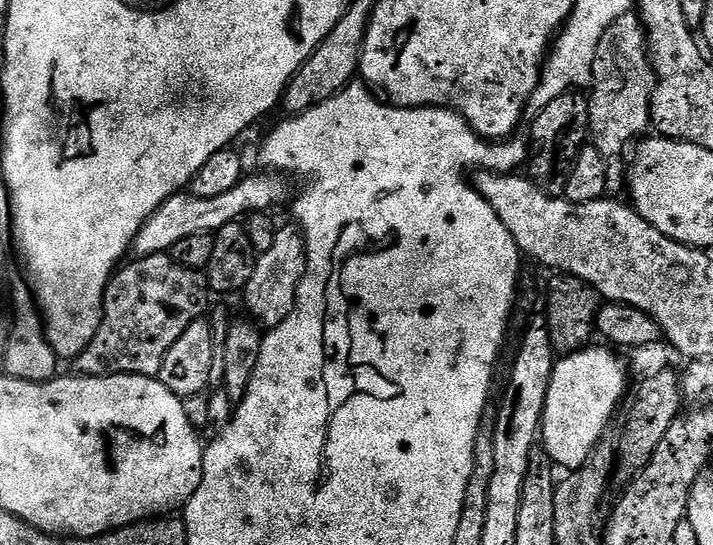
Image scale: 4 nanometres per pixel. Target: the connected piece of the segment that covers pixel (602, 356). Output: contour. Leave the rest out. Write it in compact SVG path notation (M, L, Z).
M589 346L569 356L557 359L556 369L552 372L550 390L546 394L544 423L542 425L542 447L553 462L553 465L564 467L564 470L575 470L583 466L592 456L592 451L605 439L608 423L624 396L624 387L628 384L628 372L624 364L615 356L611 347L595 348Z

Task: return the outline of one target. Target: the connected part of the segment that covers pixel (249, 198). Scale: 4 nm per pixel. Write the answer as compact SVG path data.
M280 174L260 175L264 176L245 175L244 179L238 182L238 186L234 186L234 190L218 194L218 198L198 198L187 191L176 193L166 202L162 202L159 210L141 226L140 233L136 235L135 255L143 258L171 253L172 247L182 242L182 238L190 238L190 234L214 234L222 230L222 226L272 210L268 208L278 207L288 196L289 181Z

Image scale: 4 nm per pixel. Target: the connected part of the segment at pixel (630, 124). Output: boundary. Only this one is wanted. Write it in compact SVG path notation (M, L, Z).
M635 11L627 12L598 42L592 67L592 83L588 96L588 130L590 144L598 150L606 165L606 186L612 194L623 193L626 188L626 156L623 152L633 147L649 131L652 122L652 92L656 88L656 71L652 67L652 58L648 51L648 36L644 33L644 24Z

